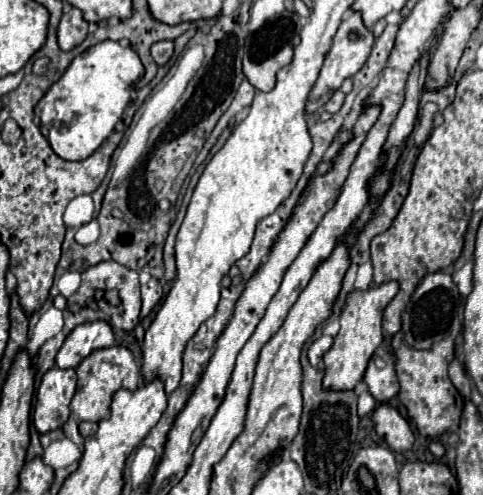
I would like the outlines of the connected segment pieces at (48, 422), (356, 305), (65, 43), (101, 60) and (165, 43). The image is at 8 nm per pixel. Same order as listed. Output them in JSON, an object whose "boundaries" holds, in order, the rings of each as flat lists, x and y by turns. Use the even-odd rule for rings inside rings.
{"boundaries":[[[51,368,37,390,37,402,33,410,35,428,45,434,61,428,69,418,69,404,77,388,75,370]],[[387,282,381,286,371,286,367,292,351,292,347,298,347,306,341,314,341,330,335,336,335,342,327,356,323,358,325,376,323,376,323,390,353,390,361,380,367,364,377,346,383,342,383,310,395,298,399,284]],[[71,8,63,14,57,30,57,42,61,50,73,50,87,36,87,22,81,16,79,8]],[[113,40,99,42,79,54,35,106,35,116,41,120,53,152,63,160,89,158,121,120,131,100,131,86,143,72,137,52]],[[161,40,161,42,155,42,151,46,151,56,153,60,163,66,165,62,169,62,169,58,173,56,173,42,171,40]]]}

